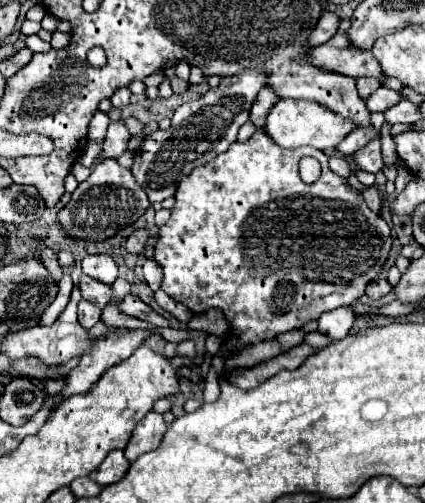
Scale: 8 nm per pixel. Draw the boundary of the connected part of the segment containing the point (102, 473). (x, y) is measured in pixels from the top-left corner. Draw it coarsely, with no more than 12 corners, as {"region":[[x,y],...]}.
{"region":[[120,449],[106,459],[88,477],[104,485],[120,481],[130,467]]}

